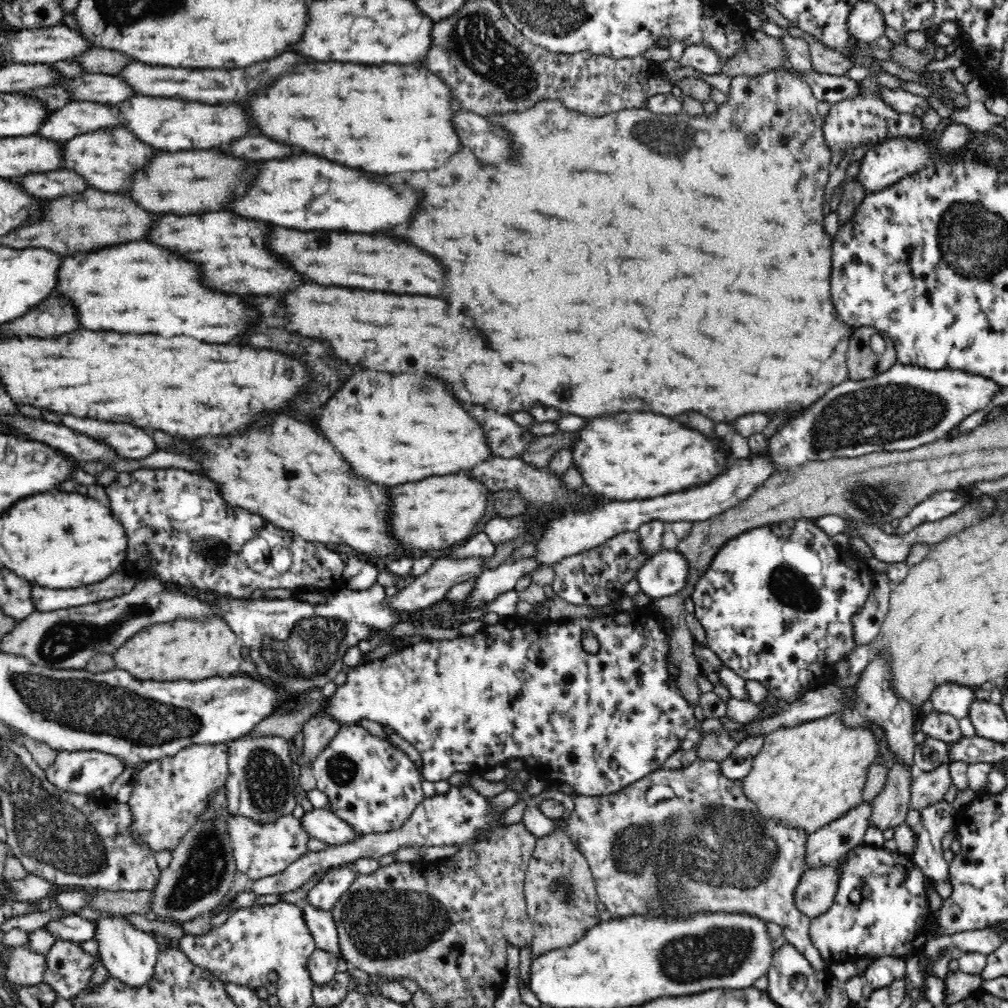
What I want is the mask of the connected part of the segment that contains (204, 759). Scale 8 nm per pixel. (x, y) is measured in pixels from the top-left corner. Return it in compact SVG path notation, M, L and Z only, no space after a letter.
M192 744L192 746L180 748L178 754L148 762L148 766L138 774L134 790L132 790L132 798L128 802L130 810L134 810L134 816L136 816L134 830L144 832L144 836L146 836L150 848L154 848L154 852L160 852L160 850L174 852L178 842L192 830L194 824L198 824L196 818L200 816L200 812L204 812L208 808L208 796L212 792L220 790L222 786L226 786L228 774L230 774L228 744Z

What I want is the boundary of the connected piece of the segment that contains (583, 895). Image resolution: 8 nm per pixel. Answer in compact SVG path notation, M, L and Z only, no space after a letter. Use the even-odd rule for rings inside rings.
M568 818L556 820L554 830L536 840L536 850L526 872L524 896L528 902L528 916L534 926L532 962L538 960L542 954L576 944L586 936L590 928L602 922L596 908L596 900L600 898L594 874L586 856L578 850L570 836Z

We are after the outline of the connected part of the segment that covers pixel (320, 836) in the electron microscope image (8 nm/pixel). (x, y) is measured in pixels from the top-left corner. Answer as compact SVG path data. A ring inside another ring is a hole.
M314 808L312 812L306 812L302 818L298 818L298 822L302 826L300 830L304 834L308 834L308 838L328 842L330 846L342 846L342 844L358 838L352 834L350 826L330 810L316 810Z

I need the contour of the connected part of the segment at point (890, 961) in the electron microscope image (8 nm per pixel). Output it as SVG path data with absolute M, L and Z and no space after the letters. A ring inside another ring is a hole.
M884 956L884 958L870 962L864 972L864 978L868 980L868 984L874 990L888 988L892 982L896 982L904 976L908 976L906 974L906 958L894 958L894 956Z

